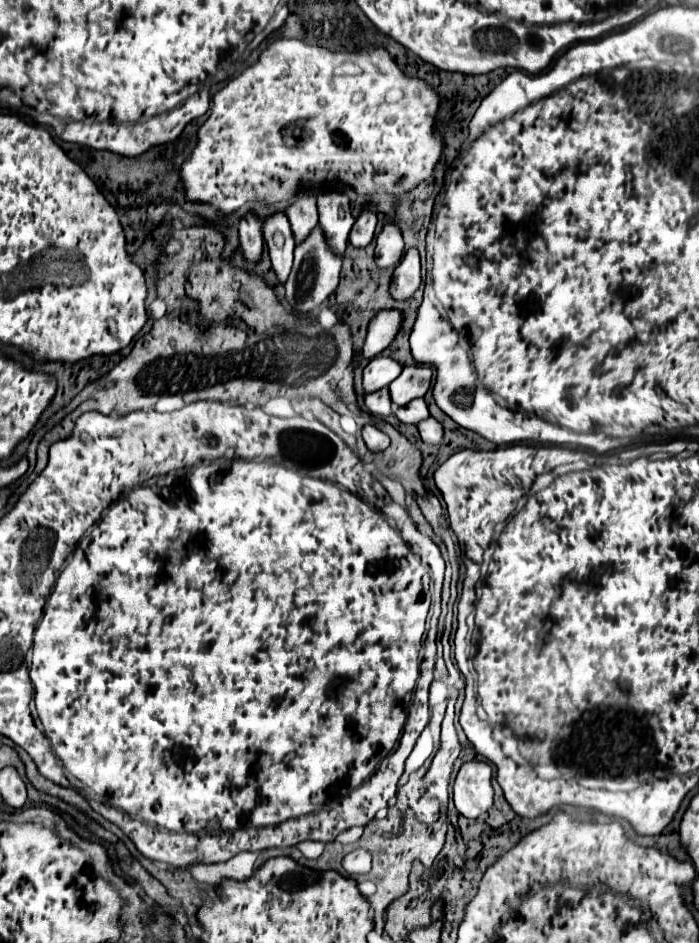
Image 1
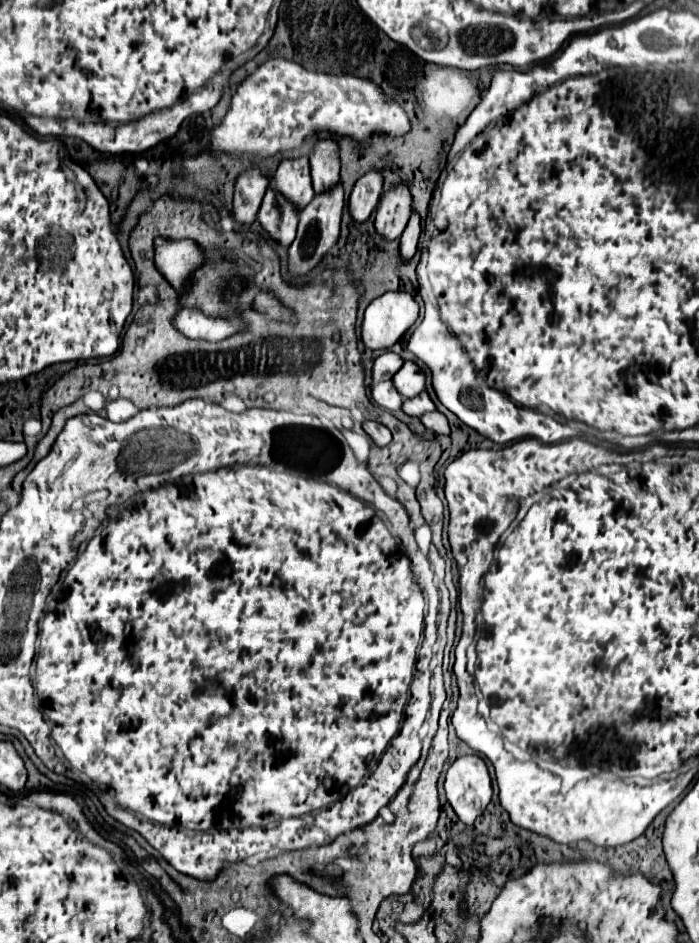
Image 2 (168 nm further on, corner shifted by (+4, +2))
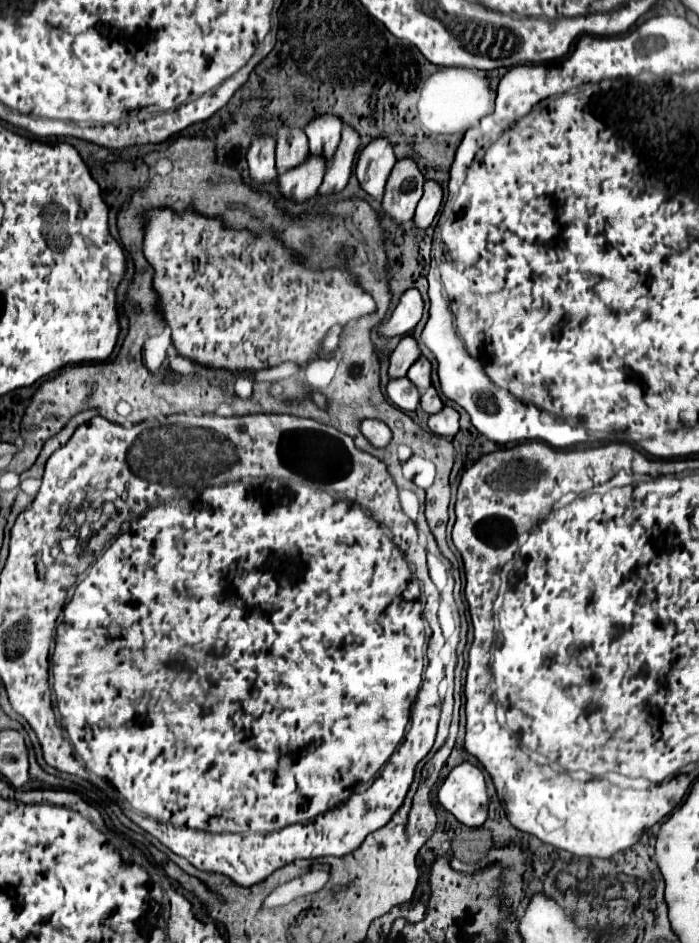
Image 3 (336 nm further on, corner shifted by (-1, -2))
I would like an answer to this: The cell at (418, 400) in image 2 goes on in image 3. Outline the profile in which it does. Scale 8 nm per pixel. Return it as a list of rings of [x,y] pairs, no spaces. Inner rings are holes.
[[[429,386],[429,388],[423,392],[423,396],[421,396],[421,408],[423,408],[427,414],[435,414],[435,412],[439,412],[439,410],[443,408],[443,402],[441,402],[435,386]]]

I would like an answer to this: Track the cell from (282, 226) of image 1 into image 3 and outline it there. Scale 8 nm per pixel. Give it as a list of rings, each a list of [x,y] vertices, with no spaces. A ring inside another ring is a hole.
[[[309,154],[303,166],[295,166],[279,176],[279,188],[285,196],[297,202],[305,202],[319,190],[325,170],[327,162],[315,154]]]

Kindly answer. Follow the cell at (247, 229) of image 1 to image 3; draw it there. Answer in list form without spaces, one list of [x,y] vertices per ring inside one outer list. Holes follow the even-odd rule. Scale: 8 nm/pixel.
[[[259,134],[247,150],[247,162],[249,162],[249,172],[253,180],[267,182],[277,178],[275,138],[271,134]]]

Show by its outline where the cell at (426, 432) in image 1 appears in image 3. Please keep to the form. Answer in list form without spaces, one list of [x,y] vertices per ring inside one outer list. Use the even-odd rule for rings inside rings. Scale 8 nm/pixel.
[[[445,406],[441,412],[431,414],[429,428],[431,428],[431,432],[435,432],[439,436],[453,438],[459,432],[459,412],[455,408]]]

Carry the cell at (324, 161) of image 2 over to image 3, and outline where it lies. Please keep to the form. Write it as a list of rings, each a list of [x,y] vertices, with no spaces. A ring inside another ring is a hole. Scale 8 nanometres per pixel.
[[[323,114],[313,118],[305,126],[311,154],[319,154],[329,162],[341,140],[341,126],[343,122],[339,122],[339,118],[333,118],[333,114]]]

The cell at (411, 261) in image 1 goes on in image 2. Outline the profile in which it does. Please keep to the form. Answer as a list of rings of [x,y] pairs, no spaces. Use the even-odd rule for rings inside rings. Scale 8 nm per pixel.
[[[412,214],[410,222],[408,222],[408,226],[400,238],[400,258],[404,262],[408,262],[416,254],[418,238],[420,238],[420,218],[416,214]]]

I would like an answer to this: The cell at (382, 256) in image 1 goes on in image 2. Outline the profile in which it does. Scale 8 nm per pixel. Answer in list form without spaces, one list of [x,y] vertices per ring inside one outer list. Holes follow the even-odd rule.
[[[396,186],[394,190],[388,190],[378,208],[376,208],[376,218],[374,226],[376,232],[386,240],[398,240],[412,216],[412,196],[406,186]]]

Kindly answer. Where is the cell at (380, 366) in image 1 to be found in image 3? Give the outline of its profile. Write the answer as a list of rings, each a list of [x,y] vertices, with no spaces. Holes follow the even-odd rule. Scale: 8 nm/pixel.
[[[403,336],[401,342],[397,344],[395,352],[391,354],[391,364],[389,364],[389,376],[391,378],[401,378],[407,374],[407,370],[411,368],[413,362],[417,362],[417,358],[421,356],[419,344],[413,336]]]

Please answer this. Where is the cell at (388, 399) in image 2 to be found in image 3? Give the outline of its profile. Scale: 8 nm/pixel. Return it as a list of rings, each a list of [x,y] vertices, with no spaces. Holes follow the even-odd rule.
[[[403,376],[403,378],[393,378],[387,384],[387,396],[397,408],[401,408],[405,412],[411,412],[419,406],[421,392],[417,390],[417,386],[411,384],[411,380],[407,376]]]

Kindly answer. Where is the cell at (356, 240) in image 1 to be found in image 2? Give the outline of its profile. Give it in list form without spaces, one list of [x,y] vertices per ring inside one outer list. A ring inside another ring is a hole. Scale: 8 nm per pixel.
[[[378,172],[364,174],[354,184],[354,190],[348,200],[350,216],[354,218],[354,222],[362,224],[370,218],[370,214],[374,212],[374,208],[380,200],[380,194],[382,194],[382,174],[378,174]]]

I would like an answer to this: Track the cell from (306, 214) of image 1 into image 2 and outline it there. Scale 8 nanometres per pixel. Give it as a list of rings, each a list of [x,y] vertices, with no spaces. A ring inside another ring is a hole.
[[[306,156],[296,160],[284,160],[274,176],[274,190],[278,190],[288,202],[294,204],[298,214],[306,204],[312,202],[312,178],[310,178],[310,162]]]

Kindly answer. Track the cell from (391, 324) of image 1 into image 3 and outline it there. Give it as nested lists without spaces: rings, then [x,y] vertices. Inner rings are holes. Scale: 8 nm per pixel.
[[[411,288],[399,298],[399,302],[393,308],[391,316],[385,322],[381,322],[377,330],[387,338],[405,336],[409,330],[413,330],[417,326],[421,316],[423,316],[421,294],[419,294],[419,290]]]

